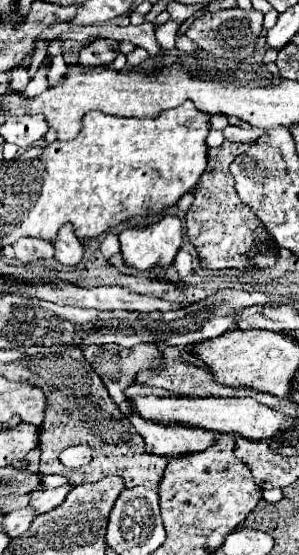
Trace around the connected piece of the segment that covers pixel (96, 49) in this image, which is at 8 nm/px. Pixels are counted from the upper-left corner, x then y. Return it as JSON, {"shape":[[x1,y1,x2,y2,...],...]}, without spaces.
{"shape":[[97,38,89,46,85,46,79,54,81,66,111,66,111,62,119,56,119,42]]}

